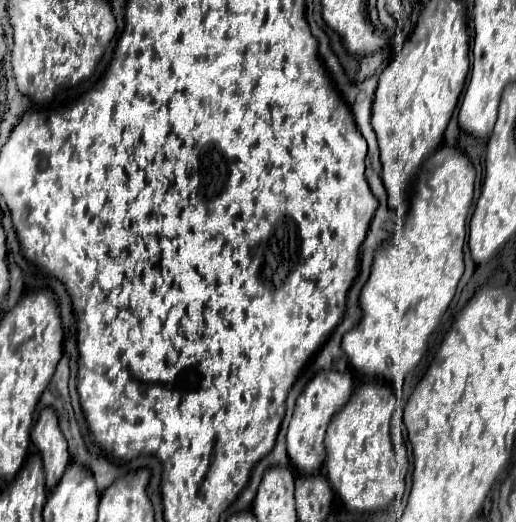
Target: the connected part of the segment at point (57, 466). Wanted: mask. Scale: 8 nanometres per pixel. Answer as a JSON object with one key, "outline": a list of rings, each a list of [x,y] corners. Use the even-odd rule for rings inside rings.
{"outline":[[[44,407],[40,411],[40,417],[32,429],[32,441],[44,461],[46,485],[52,489],[56,487],[56,481],[60,481],[64,469],[70,465],[68,443],[62,435],[58,413],[52,407]]]}

